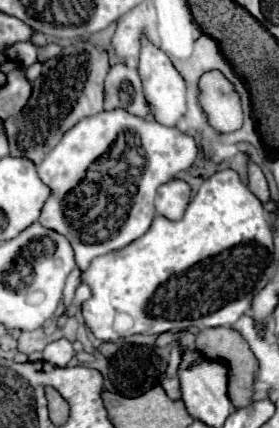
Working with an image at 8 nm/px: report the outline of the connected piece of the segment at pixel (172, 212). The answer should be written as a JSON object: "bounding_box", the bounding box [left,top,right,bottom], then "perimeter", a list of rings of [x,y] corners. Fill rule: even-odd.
{"bounding_box":[156,179,190,221],"perimeter":[[[174,179],[164,183],[156,195],[156,211],[172,221],[180,219],[190,203],[190,185],[186,181]]]}

